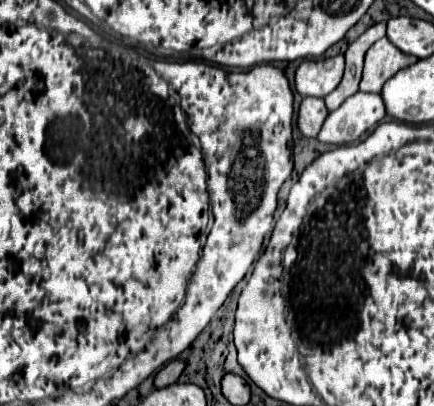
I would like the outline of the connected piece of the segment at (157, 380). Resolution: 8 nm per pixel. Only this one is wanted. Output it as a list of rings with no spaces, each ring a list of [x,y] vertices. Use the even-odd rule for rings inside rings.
[[[172,360],[170,364],[166,364],[156,376],[154,376],[154,388],[160,390],[160,388],[166,388],[170,384],[174,384],[178,380],[178,376],[182,374],[182,368],[184,368],[184,362],[182,360]]]

